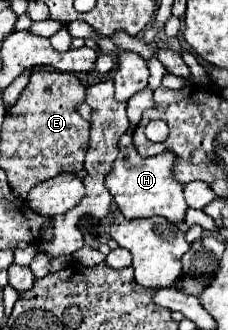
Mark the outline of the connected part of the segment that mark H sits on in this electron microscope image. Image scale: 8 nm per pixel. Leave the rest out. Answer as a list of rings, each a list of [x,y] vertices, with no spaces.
[[[124,133],[118,141],[118,157],[112,163],[110,173],[106,175],[106,187],[114,197],[114,203],[122,211],[126,219],[138,219],[138,217],[152,217],[162,215],[172,223],[184,221],[184,213],[188,209],[182,189],[184,185],[174,181],[174,153],[166,151],[156,157],[140,157],[140,153],[130,143],[132,137]]]

